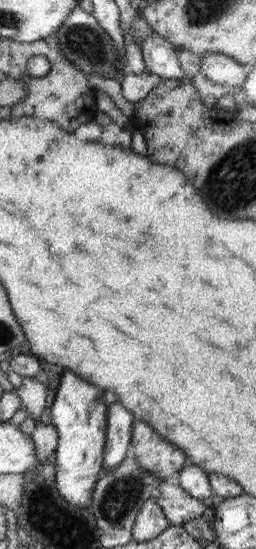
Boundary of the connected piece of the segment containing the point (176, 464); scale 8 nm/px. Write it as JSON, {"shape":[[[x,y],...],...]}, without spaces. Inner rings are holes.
{"shape":[[[137,418],[132,426],[129,455],[138,460],[141,471],[153,473],[162,481],[174,480],[187,462],[187,455],[178,446]]]}

